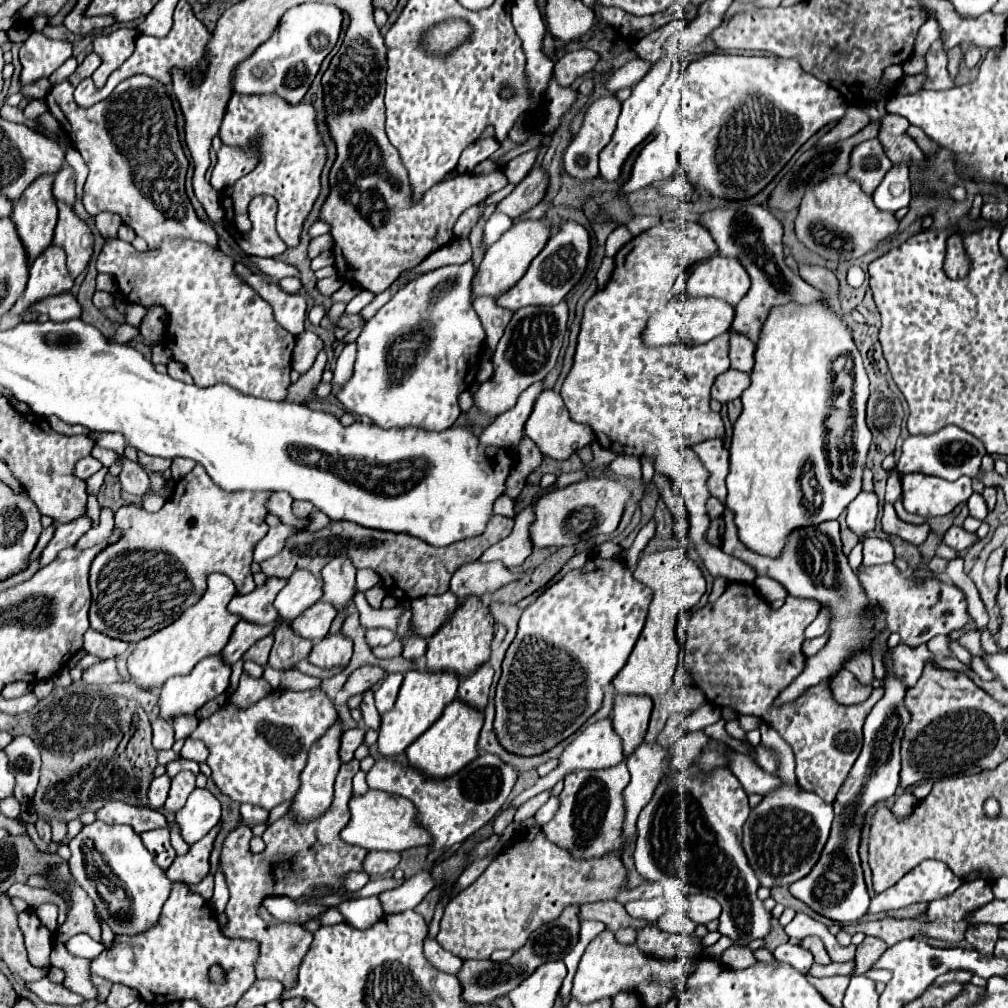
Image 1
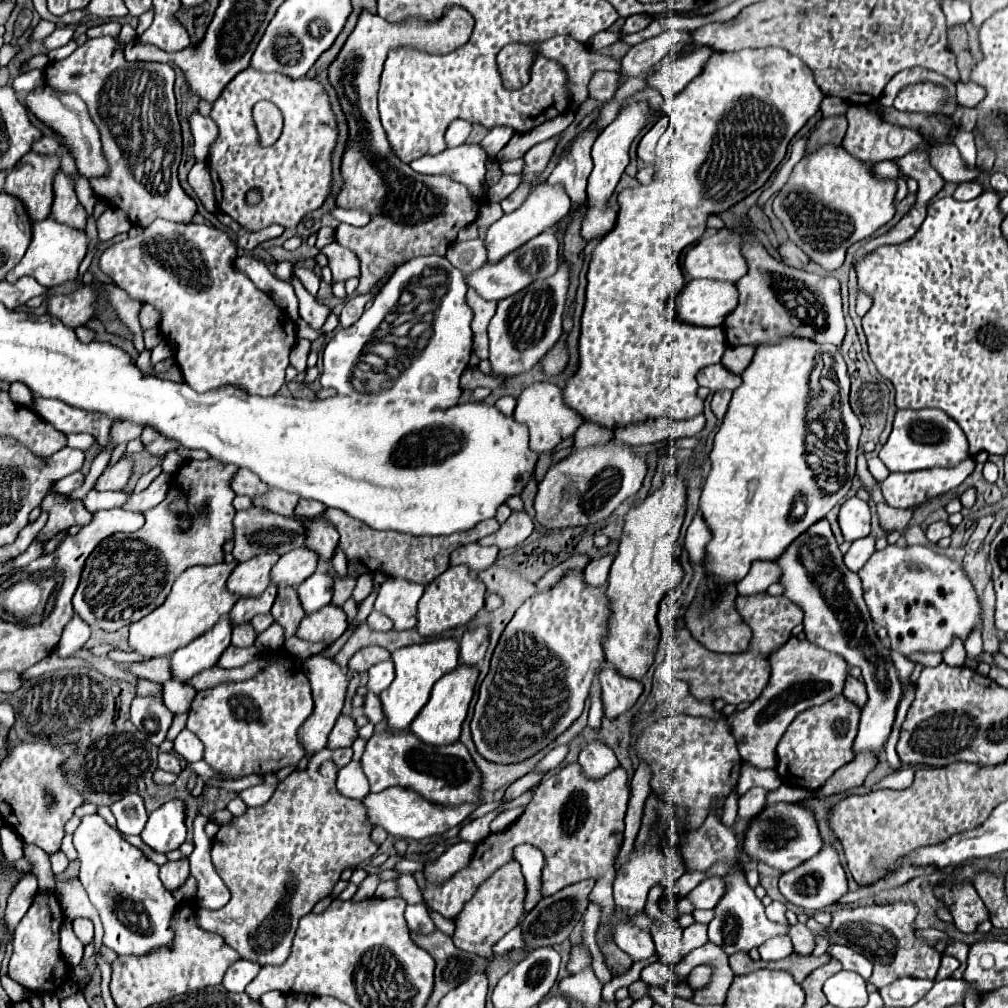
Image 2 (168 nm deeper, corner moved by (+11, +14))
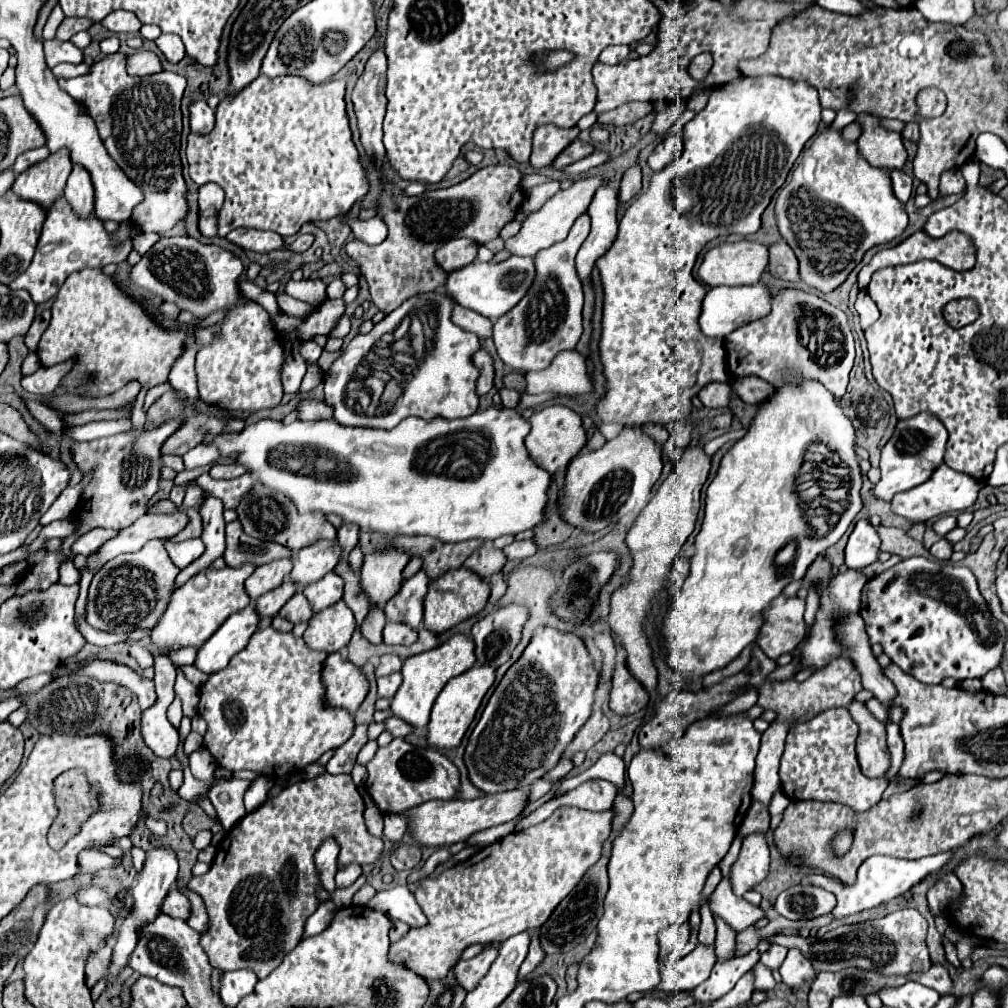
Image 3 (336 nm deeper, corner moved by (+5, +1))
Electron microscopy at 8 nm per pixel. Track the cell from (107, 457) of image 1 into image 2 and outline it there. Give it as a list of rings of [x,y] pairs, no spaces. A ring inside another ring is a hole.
[[[69,434],[67,436],[67,444],[73,446],[73,448],[79,448],[79,450],[89,450],[97,440],[91,436],[91,434]]]

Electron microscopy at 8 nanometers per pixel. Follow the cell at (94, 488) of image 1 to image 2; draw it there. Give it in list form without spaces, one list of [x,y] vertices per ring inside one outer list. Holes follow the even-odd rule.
[[[76,471],[55,484],[55,492],[59,494],[68,494],[82,485],[84,475],[80,471]]]

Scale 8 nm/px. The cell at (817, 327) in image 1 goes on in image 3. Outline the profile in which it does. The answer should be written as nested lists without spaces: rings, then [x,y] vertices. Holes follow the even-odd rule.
[[[809,381],[807,385],[801,385],[799,389],[791,389],[791,385],[783,385],[783,389],[777,389],[779,397],[775,401],[767,401],[767,405],[759,405],[759,413],[753,417],[751,427],[747,435],[737,441],[727,455],[721,461],[721,467],[717,471],[717,477],[707,489],[707,501],[705,501],[705,519],[703,527],[695,539],[695,555],[691,557],[691,571],[685,579],[679,593],[673,597],[673,603],[669,607],[669,613],[663,619],[663,637],[665,637],[665,649],[667,649],[667,663],[675,669],[675,673],[683,681],[695,681],[705,677],[707,673],[713,673],[717,669],[727,667],[739,653],[751,645],[759,629],[763,625],[763,613],[771,607],[771,601],[781,595],[781,591],[795,579],[803,579],[809,565],[823,555],[825,549],[835,545],[853,517],[861,511],[861,473],[859,473],[859,461],[855,455],[855,429],[847,415],[843,413],[841,405],[831,401],[831,395],[823,385],[817,385],[815,381]],[[811,443],[825,443],[829,451],[839,453],[841,462],[849,468],[848,475],[850,488],[848,506],[841,515],[839,523],[823,537],[823,541],[815,541],[815,537],[807,537],[803,533],[803,511],[799,509],[797,493],[795,493],[795,475],[803,463],[803,455]],[[795,539],[797,543],[797,555],[789,567],[785,567],[785,575],[779,575],[779,569],[775,565],[775,555],[781,547],[791,543]]]

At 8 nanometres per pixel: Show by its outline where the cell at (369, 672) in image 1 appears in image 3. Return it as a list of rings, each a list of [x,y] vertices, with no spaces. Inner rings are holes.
[[[391,653],[391,655],[383,655],[379,667],[375,669],[375,675],[377,675],[377,677],[391,675],[391,673],[395,673],[395,671],[401,671],[401,665],[403,665],[403,661],[401,661],[399,655],[395,655],[395,653]]]

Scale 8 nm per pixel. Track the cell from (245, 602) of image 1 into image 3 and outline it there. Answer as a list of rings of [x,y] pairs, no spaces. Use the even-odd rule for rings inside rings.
[[[283,557],[283,559],[275,559],[267,565],[261,565],[253,571],[253,575],[245,581],[245,591],[247,595],[255,601],[257,597],[261,597],[263,593],[275,589],[279,583],[283,583],[285,575],[291,571],[293,561],[291,557]]]

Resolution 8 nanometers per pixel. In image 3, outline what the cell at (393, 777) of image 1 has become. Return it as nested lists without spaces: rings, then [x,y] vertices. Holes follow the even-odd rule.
[[[393,739],[387,747],[379,747],[367,763],[367,791],[383,813],[403,813],[429,799],[453,799],[459,791],[457,767],[433,747],[415,747],[405,739]]]

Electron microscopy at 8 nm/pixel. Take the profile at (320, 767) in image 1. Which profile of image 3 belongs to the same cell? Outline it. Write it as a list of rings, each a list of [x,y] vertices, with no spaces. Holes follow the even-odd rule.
[[[337,651],[327,657],[323,683],[327,687],[327,703],[333,707],[345,707],[349,713],[357,711],[369,691],[367,677],[347,659],[345,651]]]

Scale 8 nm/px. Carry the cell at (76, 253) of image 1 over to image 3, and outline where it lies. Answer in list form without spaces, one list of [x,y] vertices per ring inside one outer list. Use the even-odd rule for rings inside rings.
[[[81,165],[73,167],[73,171],[67,179],[65,197],[81,217],[89,217],[93,213],[95,189],[91,185],[91,177],[89,177],[87,169],[83,169]]]

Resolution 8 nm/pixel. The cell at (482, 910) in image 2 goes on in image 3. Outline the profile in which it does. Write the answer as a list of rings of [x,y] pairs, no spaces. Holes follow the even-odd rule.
[[[491,945],[487,947],[481,955],[469,959],[469,961],[461,961],[453,967],[453,977],[455,981],[465,989],[465,991],[473,991],[479,981],[487,975],[489,967],[491,967],[491,961],[495,959],[495,953],[497,953],[497,945]]]

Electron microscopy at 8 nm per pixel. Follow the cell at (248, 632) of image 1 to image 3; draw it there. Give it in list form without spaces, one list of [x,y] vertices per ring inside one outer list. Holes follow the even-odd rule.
[[[285,579],[277,589],[271,589],[267,591],[265,595],[261,595],[257,601],[255,601],[255,607],[259,611],[261,617],[269,617],[269,615],[277,615],[279,609],[283,607],[283,603],[287,603],[295,591],[299,589],[299,585],[291,579]]]

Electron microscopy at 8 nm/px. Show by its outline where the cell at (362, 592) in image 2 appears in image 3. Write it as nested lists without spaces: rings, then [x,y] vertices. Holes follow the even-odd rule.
[[[371,607],[369,609],[369,617],[365,619],[365,623],[361,625],[361,633],[371,641],[381,645],[383,643],[383,627],[385,627],[385,615],[381,609]]]

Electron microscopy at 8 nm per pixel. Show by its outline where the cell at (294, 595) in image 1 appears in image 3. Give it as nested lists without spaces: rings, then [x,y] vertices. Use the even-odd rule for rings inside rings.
[[[321,539],[293,555],[293,571],[289,577],[301,587],[319,581],[325,573],[333,571],[341,559],[341,545],[337,541]]]

